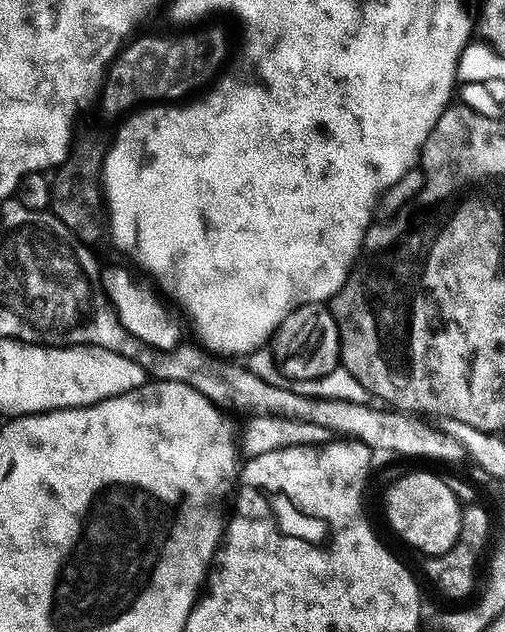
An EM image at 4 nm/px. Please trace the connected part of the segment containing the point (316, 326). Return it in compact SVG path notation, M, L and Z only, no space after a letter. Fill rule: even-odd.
M324 304L299 306L282 320L270 342L273 359L291 381L326 377L340 366L340 337L331 309Z

